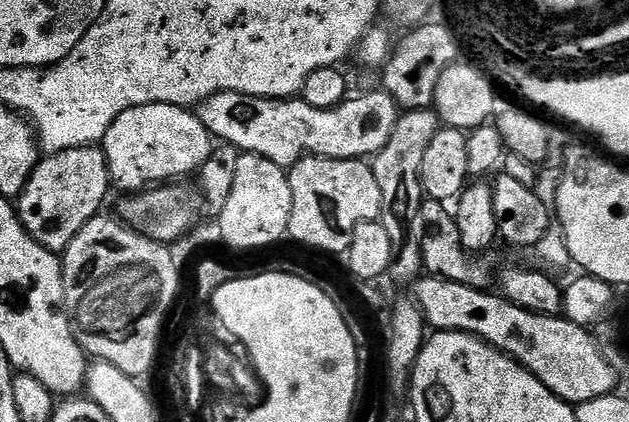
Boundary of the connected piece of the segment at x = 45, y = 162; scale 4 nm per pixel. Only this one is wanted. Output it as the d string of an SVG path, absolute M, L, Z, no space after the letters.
M93 145L65 149L43 156L34 166L24 191L16 199L22 226L46 249L61 254L76 239L79 231L99 216L106 192L112 189L106 154Z

